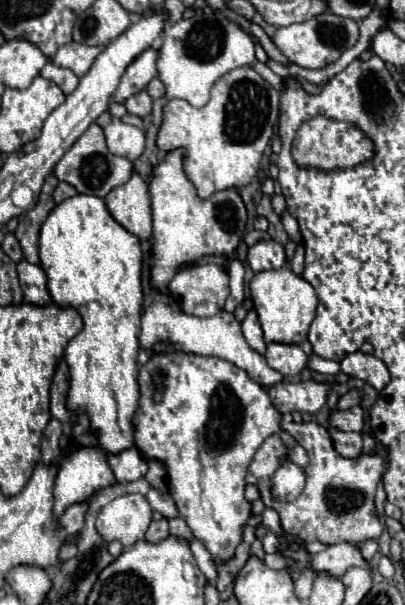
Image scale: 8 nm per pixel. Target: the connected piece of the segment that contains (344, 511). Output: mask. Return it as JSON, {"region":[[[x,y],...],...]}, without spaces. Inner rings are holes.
{"region":[[[283,414],[281,428],[287,430],[297,444],[301,444],[307,450],[309,464],[305,468],[307,484],[303,488],[303,496],[299,496],[293,502],[281,502],[273,498],[271,486],[261,484],[261,464],[257,466],[255,478],[257,478],[257,488],[261,492],[261,498],[265,506],[275,508],[281,516],[283,530],[289,534],[299,536],[305,542],[325,542],[325,544],[337,544],[337,542],[355,542],[361,544],[369,538],[379,538],[383,528],[381,522],[375,514],[375,490],[377,484],[383,478],[383,470],[387,470],[387,450],[383,446],[377,446],[371,454],[361,454],[359,458],[343,458],[327,432],[325,426],[319,422],[293,422],[291,414]],[[335,496],[337,496],[337,506],[335,506]]]}

